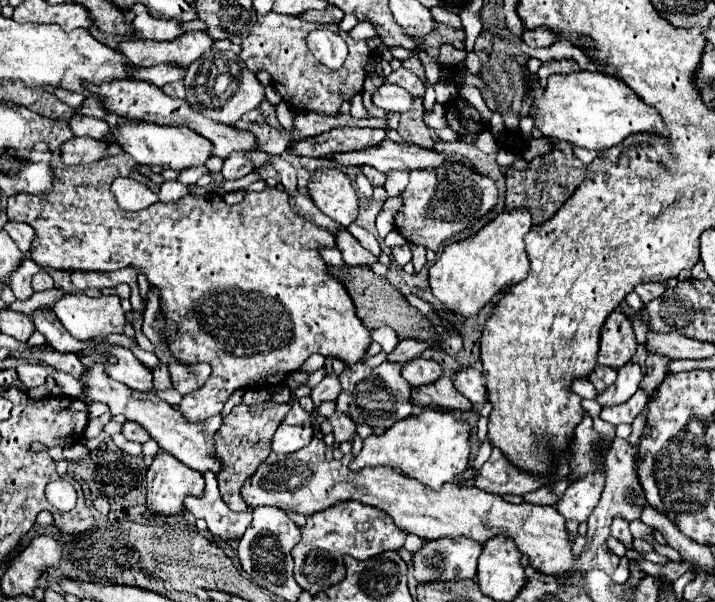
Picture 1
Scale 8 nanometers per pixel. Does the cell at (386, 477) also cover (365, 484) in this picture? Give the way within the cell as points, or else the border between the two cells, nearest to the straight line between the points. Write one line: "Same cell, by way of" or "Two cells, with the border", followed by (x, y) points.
Same cell, by way of (368, 479)

